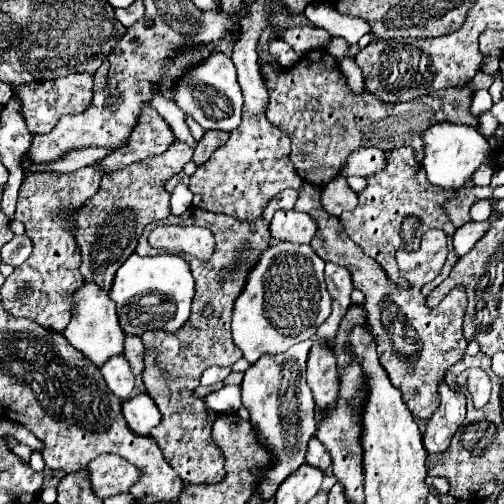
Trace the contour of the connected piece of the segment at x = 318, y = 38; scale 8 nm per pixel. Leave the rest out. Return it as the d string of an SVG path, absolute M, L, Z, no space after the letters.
M294 26L288 28L282 36L298 56L306 54L308 50L316 50L316 48L326 48L326 44L330 42L330 34L326 30L320 30L316 26Z

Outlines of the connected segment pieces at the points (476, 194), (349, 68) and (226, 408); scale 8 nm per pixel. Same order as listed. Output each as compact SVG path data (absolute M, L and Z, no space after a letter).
M468 184L468 186L464 186L464 190L458 190L456 196L448 200L448 204L444 206L444 212L452 220L452 224L458 228L458 226L462 226L462 224L466 224L470 220L470 216L468 216L470 206L476 200L488 198L490 194L492 194L492 188L490 186L480 188L476 184Z
M348 56L348 58L340 60L340 70L348 78L348 86L350 86L352 94L362 96L364 94L364 76L362 76L362 70L356 66L354 58Z
M222 386L220 390L214 390L204 396L204 404L218 412L218 414L228 414L228 412L238 412L242 406L240 402L240 386Z

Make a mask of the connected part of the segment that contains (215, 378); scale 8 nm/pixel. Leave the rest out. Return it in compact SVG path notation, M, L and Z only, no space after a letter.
M210 366L210 368L204 370L204 374L202 374L202 378L200 378L200 384L202 384L202 386L212 386L212 384L216 384L216 382L222 382L230 372L232 372L230 368Z

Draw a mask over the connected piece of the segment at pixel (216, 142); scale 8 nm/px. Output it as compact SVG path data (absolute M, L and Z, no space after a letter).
M206 130L202 140L198 142L196 150L194 150L194 162L200 166L204 162L208 162L212 150L216 150L218 146L222 146L228 140L228 132L220 132L220 130Z

